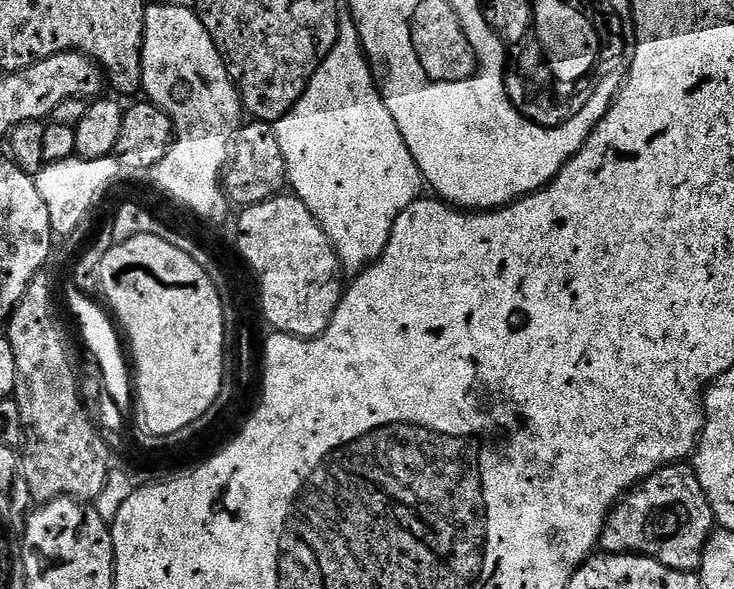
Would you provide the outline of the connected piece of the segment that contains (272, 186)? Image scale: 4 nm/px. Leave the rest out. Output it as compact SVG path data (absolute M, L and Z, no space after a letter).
M268 122L248 123L245 123L234 137L234 147L222 177L229 201L233 205L240 204L239 206L261 204L271 200L273 196L281 195L286 188L284 159L278 146L275 127Z

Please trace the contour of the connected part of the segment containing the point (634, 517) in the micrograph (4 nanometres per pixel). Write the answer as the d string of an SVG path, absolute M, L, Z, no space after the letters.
M681 462L667 468L660 468L638 486L638 500L634 508L632 508L632 500L634 500L634 493L631 491L613 508L608 523L604 525L604 533L600 535L599 547L608 554L651 556L653 560L662 562L667 568L679 572L696 572L704 557L704 547L707 546L708 539L717 527L717 522L710 502L698 482L695 467Z

